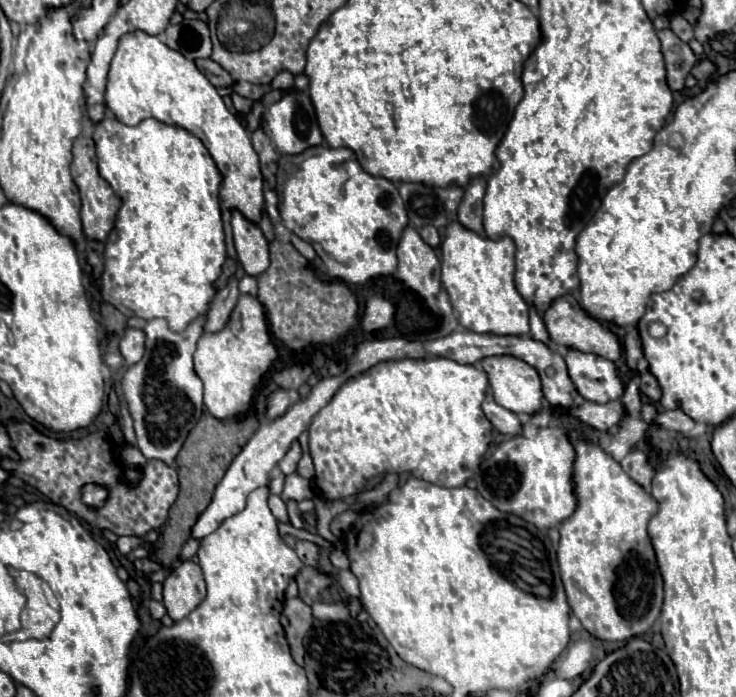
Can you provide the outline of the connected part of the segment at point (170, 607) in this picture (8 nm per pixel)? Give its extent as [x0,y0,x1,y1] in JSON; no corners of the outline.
[163,561,205,621]

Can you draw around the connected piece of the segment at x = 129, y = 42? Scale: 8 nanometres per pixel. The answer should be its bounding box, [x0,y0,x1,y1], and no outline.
[105,31,263,223]

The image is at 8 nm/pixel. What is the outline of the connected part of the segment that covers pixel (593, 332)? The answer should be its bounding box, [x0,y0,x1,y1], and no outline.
[543,295,623,361]

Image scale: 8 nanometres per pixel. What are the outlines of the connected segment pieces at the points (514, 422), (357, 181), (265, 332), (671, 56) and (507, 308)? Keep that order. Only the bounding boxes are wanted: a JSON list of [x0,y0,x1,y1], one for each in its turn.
[[483,395,521,435],[279,145,407,285],[193,295,277,419],[661,31,697,91],[441,221,529,335]]

